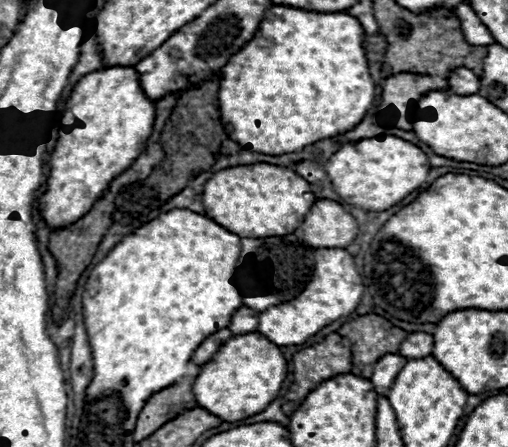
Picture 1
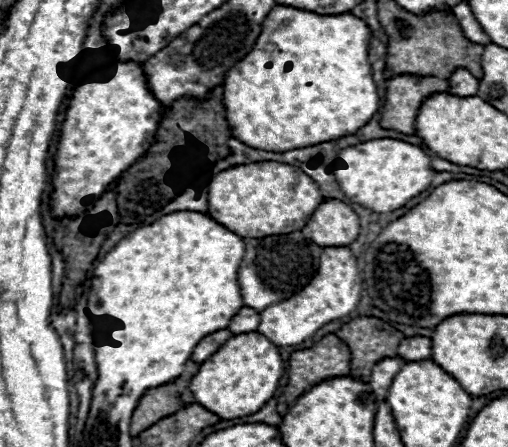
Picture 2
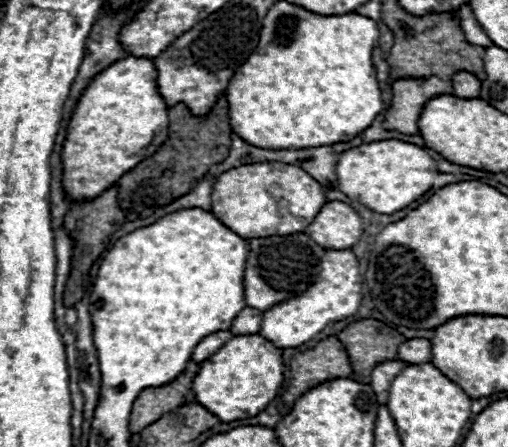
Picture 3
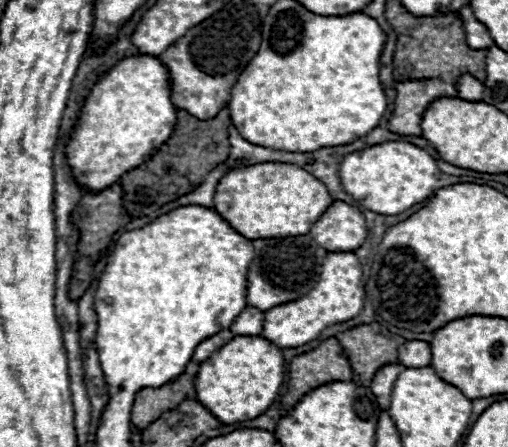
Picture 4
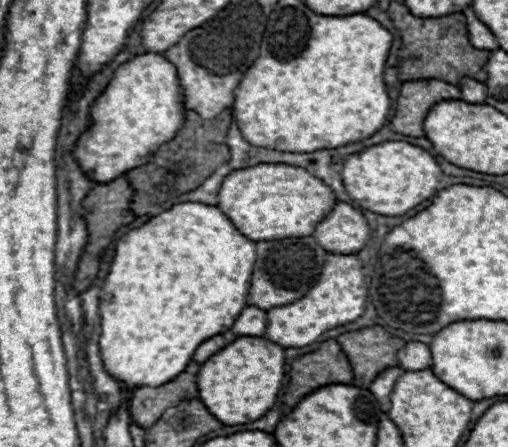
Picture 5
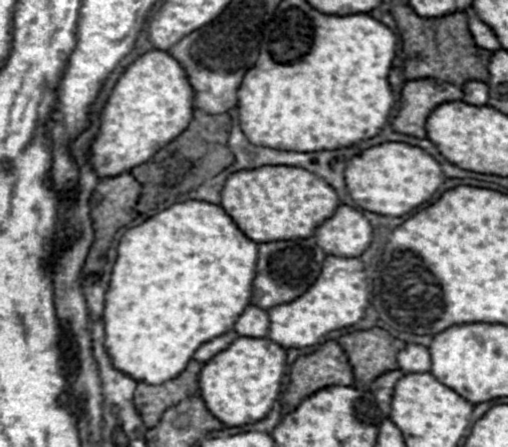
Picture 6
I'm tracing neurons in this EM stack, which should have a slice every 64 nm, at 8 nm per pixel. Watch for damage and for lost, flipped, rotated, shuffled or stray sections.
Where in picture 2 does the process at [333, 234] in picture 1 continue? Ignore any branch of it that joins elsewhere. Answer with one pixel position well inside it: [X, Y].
[334, 225]

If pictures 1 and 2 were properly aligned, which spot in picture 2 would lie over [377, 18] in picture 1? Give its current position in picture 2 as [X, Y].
[376, 18]

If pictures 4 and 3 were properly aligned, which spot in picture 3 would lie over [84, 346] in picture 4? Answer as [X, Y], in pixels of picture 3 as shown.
[84, 346]

